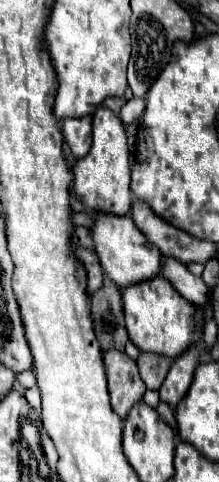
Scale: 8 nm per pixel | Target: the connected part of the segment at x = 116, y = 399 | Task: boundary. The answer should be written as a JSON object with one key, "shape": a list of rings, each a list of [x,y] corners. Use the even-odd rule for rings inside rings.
{"shape":[[[116,349],[104,351],[104,367],[112,409],[124,419],[132,405],[142,399],[146,385],[140,379],[136,361],[130,359],[126,353],[120,353]]]}

